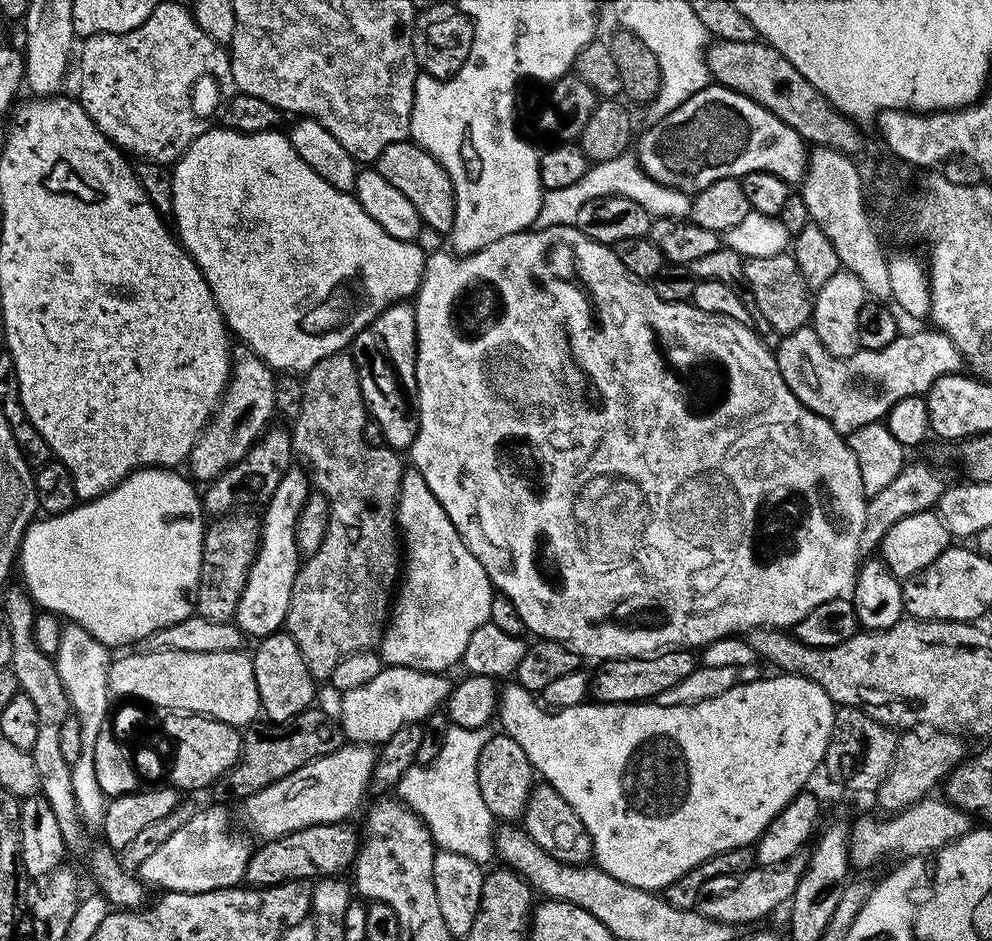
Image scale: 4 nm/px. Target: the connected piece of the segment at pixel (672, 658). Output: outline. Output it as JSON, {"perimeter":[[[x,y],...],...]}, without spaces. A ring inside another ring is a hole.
{"perimeter":[[[692,650],[657,652],[651,658],[631,656],[621,660],[605,660],[599,665],[600,673],[590,680],[590,692],[602,704],[631,704],[652,702],[662,690],[670,690],[682,678],[687,678],[698,666],[698,656]]]}

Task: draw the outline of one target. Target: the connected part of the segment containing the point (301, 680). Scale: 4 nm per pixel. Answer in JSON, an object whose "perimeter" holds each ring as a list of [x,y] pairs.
{"perimeter":[[[281,630],[274,636],[265,636],[259,641],[256,652],[251,653],[250,675],[256,683],[256,696],[264,707],[269,721],[289,720],[313,707],[317,681],[313,680],[302,654],[297,650],[294,638]]]}

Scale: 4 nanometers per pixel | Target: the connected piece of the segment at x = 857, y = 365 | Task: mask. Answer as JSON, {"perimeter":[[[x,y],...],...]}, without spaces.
{"perimeter":[[[805,326],[794,330],[789,336],[783,337],[779,341],[781,344],[774,348],[774,355],[786,386],[790,386],[790,390],[798,398],[798,402],[802,402],[802,406],[806,406],[814,414],[818,414],[826,422],[830,422],[830,426],[834,426],[836,432],[847,434],[867,424],[883,421],[889,410],[898,402],[902,402],[902,398],[924,396],[928,387],[934,382],[938,382],[938,378],[951,372],[961,371],[962,357],[954,346],[954,342],[950,342],[950,338],[945,332],[931,331],[912,332],[909,336],[901,334],[896,337],[894,342],[890,342],[890,346],[886,346],[882,350],[873,352],[858,350],[852,356],[838,358],[832,356],[822,346],[818,334],[811,326]]]}

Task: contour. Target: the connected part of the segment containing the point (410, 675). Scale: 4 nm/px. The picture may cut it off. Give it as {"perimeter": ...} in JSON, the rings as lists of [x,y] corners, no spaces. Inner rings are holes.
{"perimeter":[[[381,667],[380,672],[375,678],[370,678],[370,682],[365,682],[363,686],[354,686],[354,690],[350,690],[349,692],[343,693],[339,697],[340,699],[340,720],[338,716],[338,724],[339,727],[342,729],[344,727],[344,732],[349,741],[353,744],[371,744],[373,746],[381,746],[382,744],[386,743],[387,739],[390,738],[392,734],[398,732],[398,730],[402,730],[404,727],[408,726],[409,724],[419,724],[421,722],[426,721],[428,715],[431,714],[432,711],[435,710],[436,707],[443,705],[445,701],[447,701],[449,692],[452,691],[453,681],[451,679],[447,680],[447,675],[438,673],[438,672],[423,672],[422,670],[416,669],[408,669],[408,668],[398,668],[398,667]]]}

